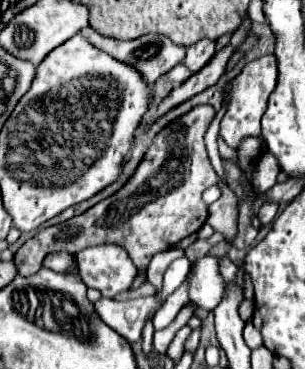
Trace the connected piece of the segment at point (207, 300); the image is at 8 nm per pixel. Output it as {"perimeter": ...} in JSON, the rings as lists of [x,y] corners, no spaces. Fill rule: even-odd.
{"perimeter":[[[201,257],[189,275],[189,299],[199,307],[217,307],[225,295],[225,281],[217,271],[217,257]]]}

